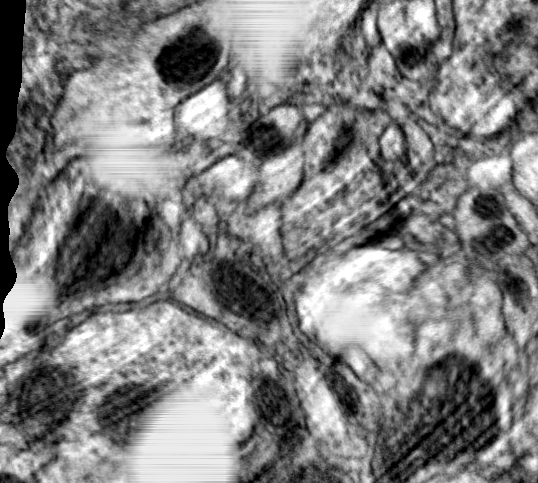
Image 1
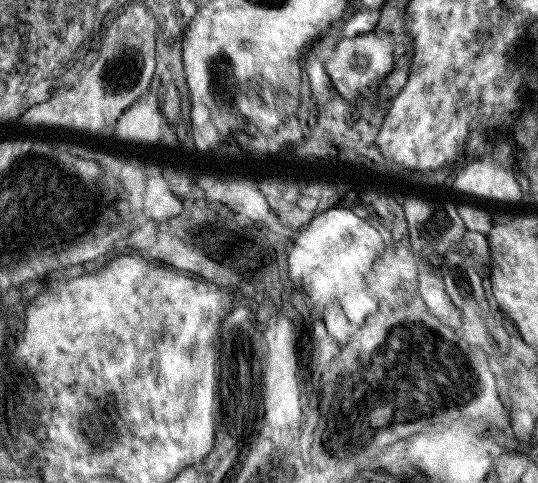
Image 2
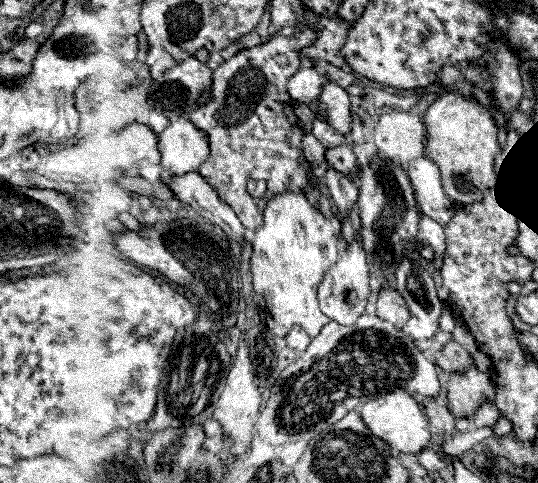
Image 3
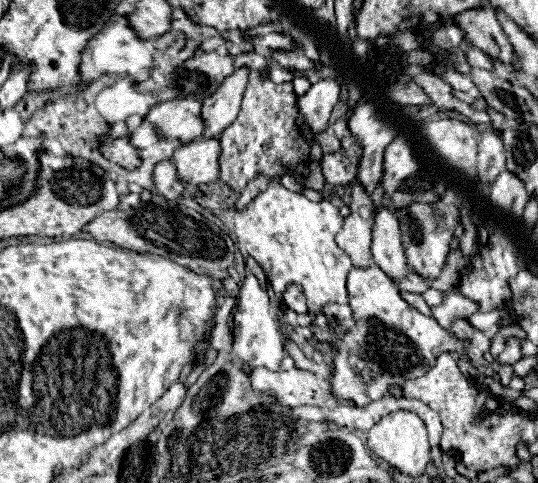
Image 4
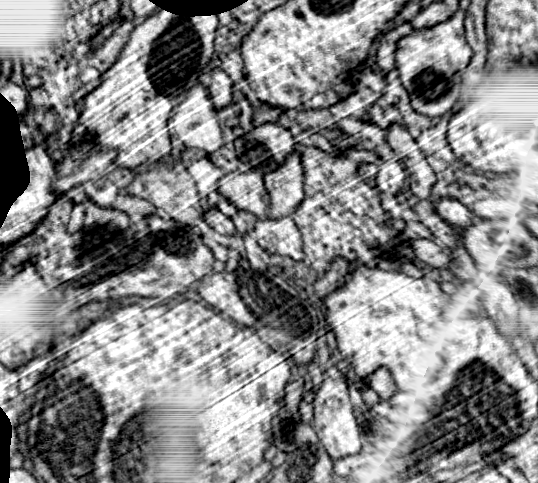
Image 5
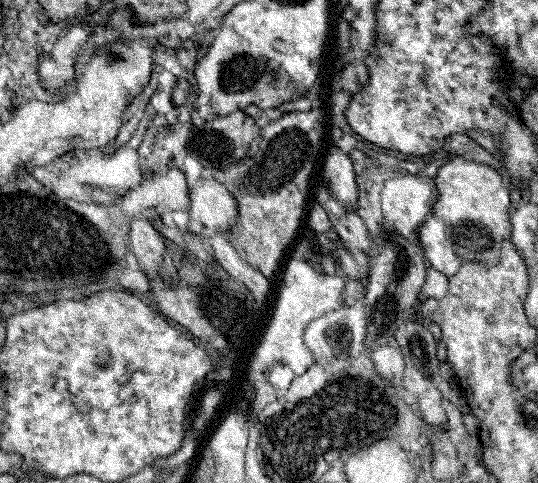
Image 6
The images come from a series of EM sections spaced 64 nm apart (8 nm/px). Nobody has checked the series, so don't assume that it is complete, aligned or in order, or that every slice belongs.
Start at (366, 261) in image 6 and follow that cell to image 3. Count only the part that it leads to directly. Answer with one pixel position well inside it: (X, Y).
(343, 193)

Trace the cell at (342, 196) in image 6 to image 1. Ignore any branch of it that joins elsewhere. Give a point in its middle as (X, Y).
(420, 151)

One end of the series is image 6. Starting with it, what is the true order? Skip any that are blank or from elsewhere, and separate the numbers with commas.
6, 3, 2, 1, 5, 4

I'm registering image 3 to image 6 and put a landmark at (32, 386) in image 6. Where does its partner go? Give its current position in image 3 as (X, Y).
(4, 364)

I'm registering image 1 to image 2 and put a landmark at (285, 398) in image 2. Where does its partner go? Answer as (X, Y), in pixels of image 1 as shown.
(329, 422)

